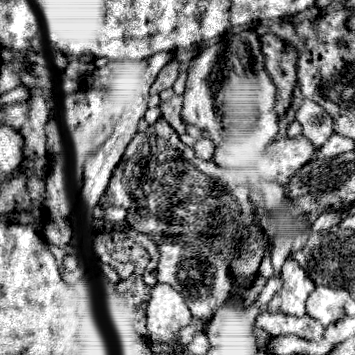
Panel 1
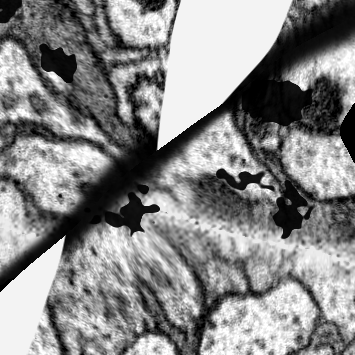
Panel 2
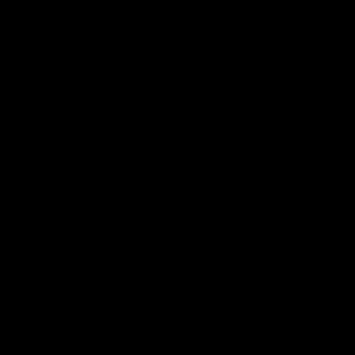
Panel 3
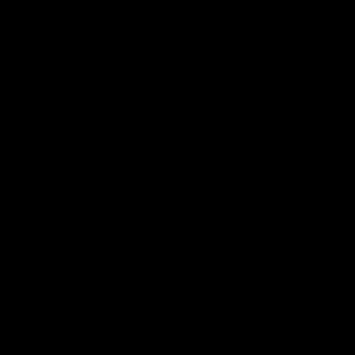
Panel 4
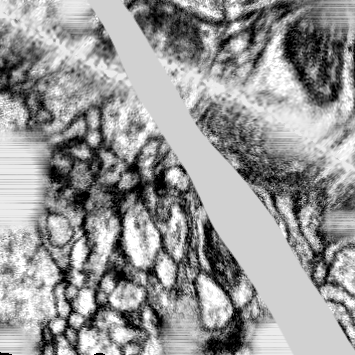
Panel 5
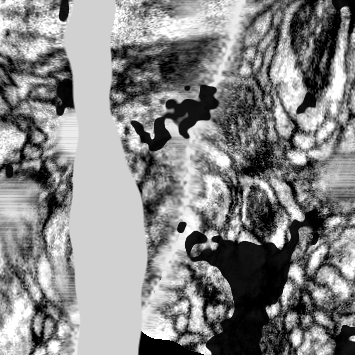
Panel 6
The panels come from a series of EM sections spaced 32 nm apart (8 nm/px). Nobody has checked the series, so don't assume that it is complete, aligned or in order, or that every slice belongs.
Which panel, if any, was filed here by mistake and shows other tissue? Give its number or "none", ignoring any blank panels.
2

